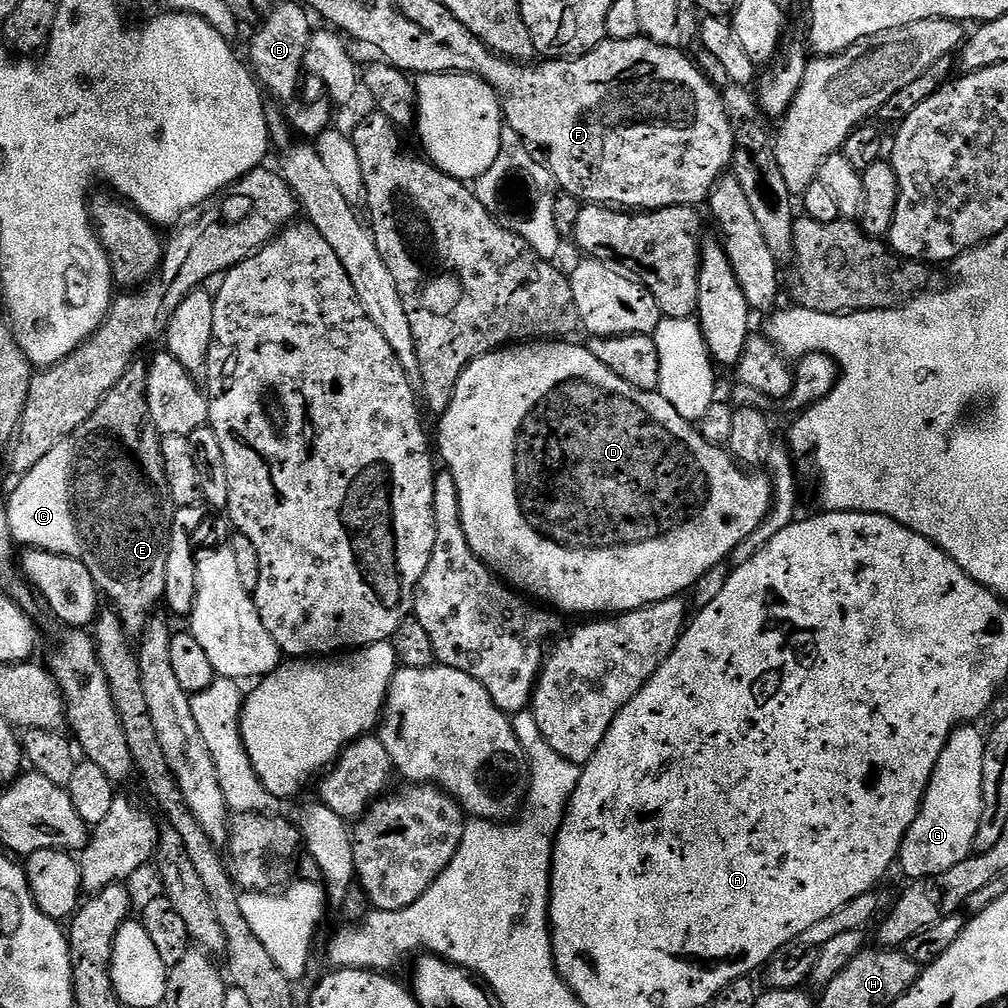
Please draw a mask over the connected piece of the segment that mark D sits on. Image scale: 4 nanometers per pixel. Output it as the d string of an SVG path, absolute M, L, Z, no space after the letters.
M517 342L511 346L497 348L496 351L487 352L482 358L478 358L473 364L470 364L467 370L458 378L458 386L454 390L450 406L445 410L444 415L439 417L440 433L434 436L434 444L438 449L439 459L440 456L444 459L443 467L452 475L456 483L456 493L460 496L460 521L466 534L466 542L470 542L470 550L474 550L476 557L483 564L488 565L497 576L507 581L511 587L517 590L523 589L529 597L537 596L537 598L532 598L559 610L561 613L619 614L621 612L633 612L635 608L644 608L647 604L657 604L670 599L672 596L687 593L714 566L725 563L731 557L732 551L747 536L754 534L754 530L758 530L761 522L768 517L769 512L772 511L772 481L767 475L751 476L748 473L751 471L741 467L723 447L706 442L706 438L702 438L699 431L693 427L689 420L682 418L682 414L678 414L678 410L674 410L674 406L670 406L670 402L666 402L666 398L660 395L659 391L638 390L634 386L630 386L630 382L622 382L622 378L618 378L618 374L614 374L614 370L606 370L606 366L602 366L602 362L598 362L598 358L594 358L594 354L590 354L590 350L583 343L568 343L572 342Z

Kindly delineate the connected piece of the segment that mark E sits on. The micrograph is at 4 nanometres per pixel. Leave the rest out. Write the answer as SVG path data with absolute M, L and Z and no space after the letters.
M137 362L132 364L126 374L122 374L122 378L118 378L118 386L114 386L114 390L110 390L110 394L106 394L106 398L102 398L102 402L98 406L98 410L94 410L94 414L90 414L90 418L86 418L86 422L82 422L82 426L78 426L78 430L70 437L72 446L73 461L70 465L70 499L72 502L72 512L76 515L76 529L80 532L80 542L82 545L82 559L84 565L90 570L90 574L94 578L97 589L102 593L103 599L108 600L111 607L119 614L120 621L125 630L128 631L129 637L136 638L143 633L148 621L153 619L156 607L161 607L164 599L164 591L166 590L166 558L168 557L168 543L172 537L172 520L176 517L177 507L172 502L170 494L170 486L166 478L166 470L162 462L162 450L160 449L160 433L156 431L152 425L150 418L150 410L146 402L146 382L148 381L148 364Z

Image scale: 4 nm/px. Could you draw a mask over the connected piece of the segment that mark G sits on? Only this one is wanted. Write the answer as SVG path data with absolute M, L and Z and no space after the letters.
M957 726L950 734L942 754L932 771L928 788L924 791L924 801L920 804L920 813L914 818L908 833L900 847L898 868L908 875L909 881L930 878L958 866L958 862L973 855L978 834L978 822L982 818L982 754L984 753L985 733L976 726Z

